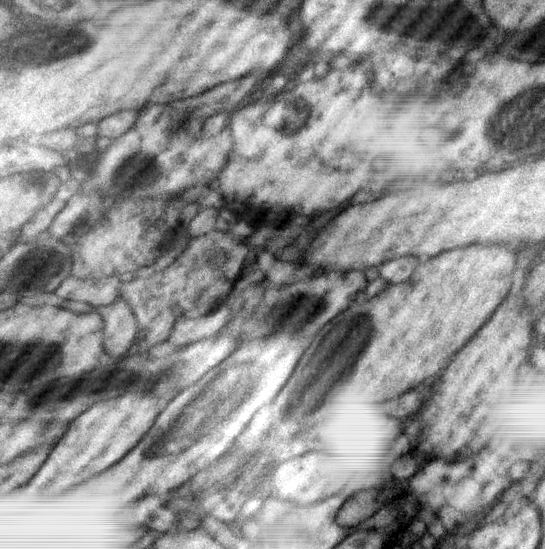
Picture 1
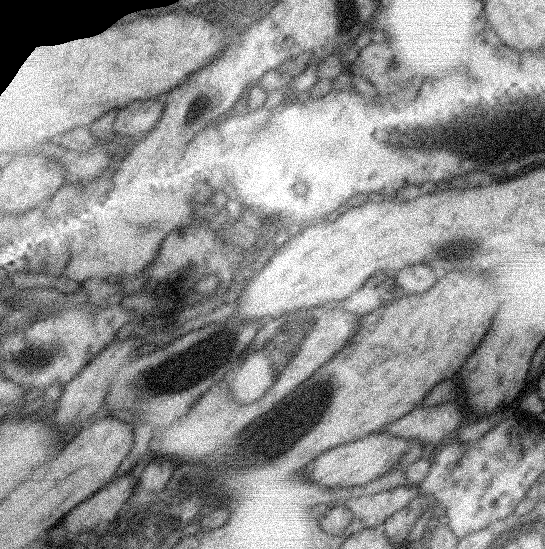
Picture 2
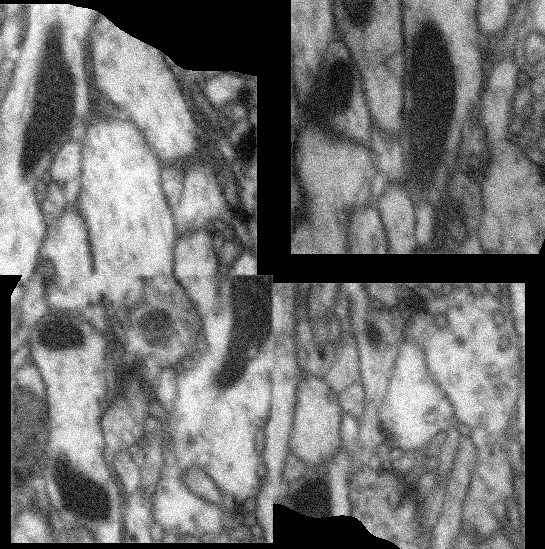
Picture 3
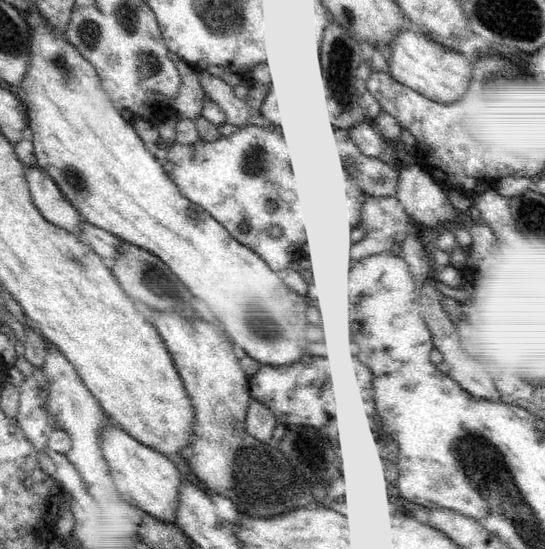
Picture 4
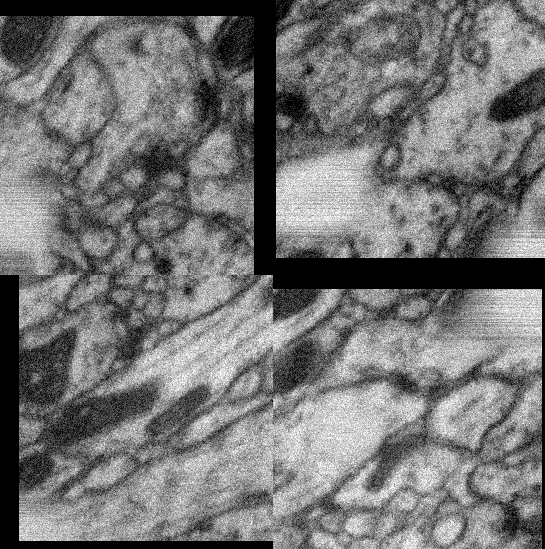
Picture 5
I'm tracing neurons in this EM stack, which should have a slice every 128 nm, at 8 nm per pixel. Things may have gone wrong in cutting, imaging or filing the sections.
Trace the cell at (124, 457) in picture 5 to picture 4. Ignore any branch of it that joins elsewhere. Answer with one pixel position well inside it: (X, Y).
(8, 109)

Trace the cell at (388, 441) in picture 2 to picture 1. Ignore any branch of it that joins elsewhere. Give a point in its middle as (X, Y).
(313, 477)

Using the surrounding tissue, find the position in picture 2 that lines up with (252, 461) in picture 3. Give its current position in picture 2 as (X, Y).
(336, 204)

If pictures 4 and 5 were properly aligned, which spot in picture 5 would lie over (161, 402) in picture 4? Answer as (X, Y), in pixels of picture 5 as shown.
(380, 398)

